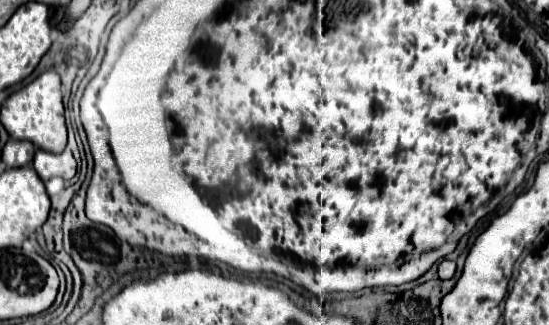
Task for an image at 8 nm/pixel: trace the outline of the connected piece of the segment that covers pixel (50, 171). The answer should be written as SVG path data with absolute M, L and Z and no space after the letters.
M39 149L35 153L33 167L43 181L49 181L51 177L71 179L77 173L77 161L75 161L71 149L65 149L63 153L49 153L49 151Z

